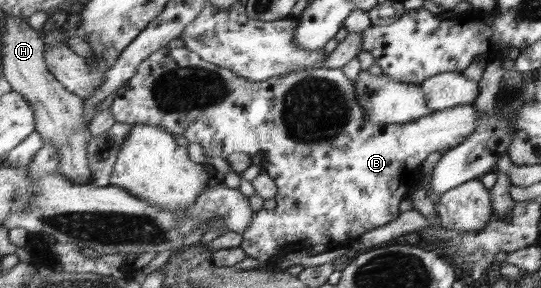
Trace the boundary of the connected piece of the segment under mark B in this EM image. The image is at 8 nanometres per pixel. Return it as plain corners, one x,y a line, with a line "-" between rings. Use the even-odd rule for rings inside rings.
164,47
150,54
136,70
134,77
129,79
119,90
117,96
114,96
110,112
114,114
116,122
127,124
150,124
162,126
168,133
174,133
177,136
185,137
189,144
198,143
204,149
204,155
210,158
221,157
226,160
228,155
232,153
246,153
254,157
256,153
264,152
263,161
268,168
268,176
276,183
277,195
274,197
277,207
274,211
262,210
260,213
252,215
248,228
242,234
243,240
240,247
249,257
254,257
260,261
260,270
268,270
274,268
277,260
283,255
290,252
308,251
314,245
345,245
349,241
358,239
371,229
382,227
393,221
399,215
400,201
406,195
406,191
414,186
414,179
418,175
418,169
422,165
422,161
428,157
428,153
449,151
464,144
469,135
476,133
478,128
478,108
475,102
454,106
452,108
443,109
442,111
432,112
416,121
408,123
374,123
366,118
366,111
362,109
362,105
356,101
356,89
353,80
348,78
341,69
326,69
326,67
310,68
301,70
278,77
271,77
266,81
248,81
240,77
236,73
232,73
231,69
224,69
223,66
214,65
212,62
206,61
195,51
183,47

